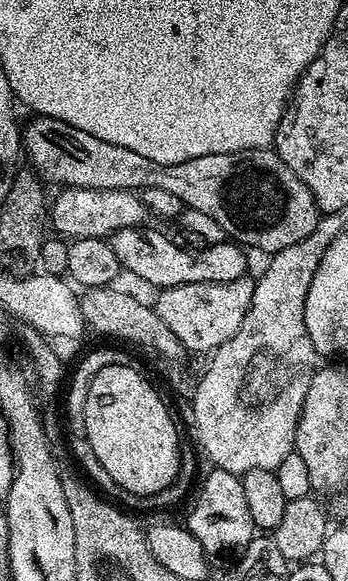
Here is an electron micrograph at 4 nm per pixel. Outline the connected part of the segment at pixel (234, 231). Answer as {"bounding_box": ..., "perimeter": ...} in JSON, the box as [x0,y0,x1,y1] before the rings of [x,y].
{"bounding_box":[21,115,320,255],"perimeter":[[[38,115],[33,119],[35,121],[30,121],[27,125],[25,122],[21,130],[24,157],[25,160],[27,157],[31,161],[27,162],[35,174],[51,186],[54,184],[58,185],[57,187],[131,191],[160,188],[176,195],[183,201],[185,208],[212,216],[227,238],[251,250],[259,249],[260,252],[266,253],[265,255],[279,253],[284,247],[292,247],[292,243],[300,243],[300,239],[311,234],[318,222],[320,210],[312,191],[308,191],[308,187],[304,187],[304,183],[296,179],[296,171],[292,171],[292,167],[288,167],[288,163],[284,163],[284,159],[280,159],[280,155],[275,153],[273,148],[200,155],[200,159],[188,159],[188,163],[165,165],[152,163],[152,159],[144,159],[144,155],[139,155],[137,151],[132,151],[128,147],[104,143],[104,139],[96,139],[96,135],[88,135],[88,131],[80,131],[55,117]]]}

